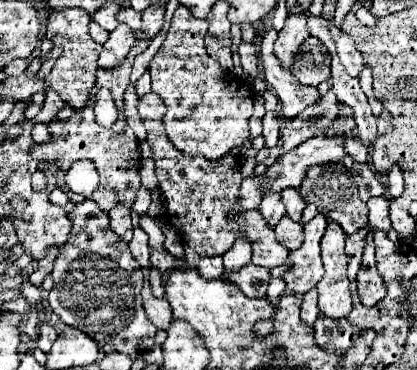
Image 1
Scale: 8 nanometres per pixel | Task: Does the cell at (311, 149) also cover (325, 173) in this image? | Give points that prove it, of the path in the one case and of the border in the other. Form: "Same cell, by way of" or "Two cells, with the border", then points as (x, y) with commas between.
Two cells, with the border (299, 189), (302, 185), (302, 182), (304, 181), (304, 178), (306, 177), (306, 172), (308, 172), (308, 170), (312, 166), (342, 162)

